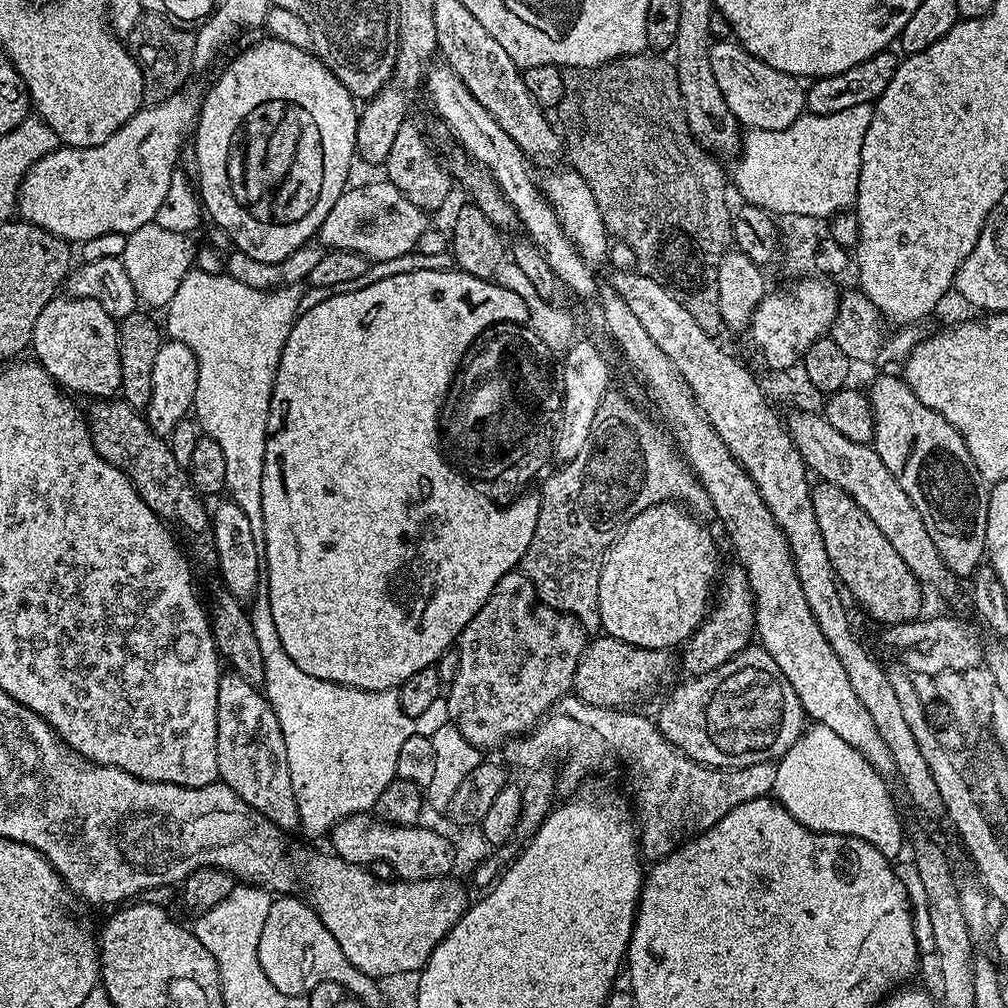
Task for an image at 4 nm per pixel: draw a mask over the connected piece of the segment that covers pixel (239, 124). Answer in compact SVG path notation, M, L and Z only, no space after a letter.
M263 38L253 48L240 52L220 72L220 77L212 84L208 93L203 93L200 101L200 115L194 129L194 143L196 146L196 172L200 176L198 182L198 195L202 201L203 211L210 217L211 223L221 228L232 239L235 251L250 254L250 258L258 258L258 262L282 262L282 258L290 258L290 254L305 247L308 240L317 235L334 202L346 191L349 183L348 171L352 168L354 153L356 151L356 117L358 115L357 101L338 82L334 73L324 66L309 49L290 46L290 42L275 38Z

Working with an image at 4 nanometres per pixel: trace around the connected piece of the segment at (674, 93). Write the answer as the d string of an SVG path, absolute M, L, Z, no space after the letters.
M637 54L627 58L611 60L608 64L591 68L565 67L562 72L564 76L564 93L559 104L554 108L554 113L560 119L558 132L563 139L563 147L566 149L566 158L568 156L569 160L567 163L589 184L590 190L593 191L594 201L597 203L598 210L601 211L602 222L608 220L608 223L605 224L608 232L617 241L630 246L637 256L636 268L654 282L661 284L678 302L682 302L682 306L686 306L690 318L694 318L694 322L698 322L698 326L702 326L702 330L706 330L709 336L714 338L718 336L717 333L720 328L722 329L720 307L718 306L718 266L722 262L725 252L721 250L720 246L708 246L708 230L692 230L692 228L682 228L682 226L676 228L676 224L680 224L684 212L692 220L696 220L696 216L700 216L700 212L704 212L704 208L696 208L696 204L688 204L688 200L720 200L720 191L726 187L724 172L708 157L711 155L701 148L690 134L688 123L684 117L684 107L682 106L675 67L669 61L667 64L666 61L659 60L661 58L659 55L648 55Z

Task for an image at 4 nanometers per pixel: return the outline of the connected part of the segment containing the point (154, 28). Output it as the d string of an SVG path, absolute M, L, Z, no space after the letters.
M143 13L134 30L127 33L126 47L135 58L143 75L144 104L151 106L161 104L176 92L181 91L189 74L193 73L193 54L195 33L184 30L165 16L156 13Z

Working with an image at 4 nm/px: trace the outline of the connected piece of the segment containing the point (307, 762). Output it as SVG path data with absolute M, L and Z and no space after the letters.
M267 587L257 588L256 596L250 602L250 615L254 638L258 638L266 666L262 691L276 711L276 717L280 719L286 742L286 762L290 766L290 782L294 786L296 809L300 815L299 831L304 831L308 836L327 837L346 817L358 816L375 809L378 794L382 794L382 790L386 790L386 786L397 779L398 752L402 744L411 735L431 737L438 726L449 723L447 699L441 698L431 703L420 717L408 717L403 712L399 695L395 691L371 692L314 678L314 674L306 674L306 670L298 670L298 666L294 666L290 654L286 654L278 639L274 614L270 614Z

